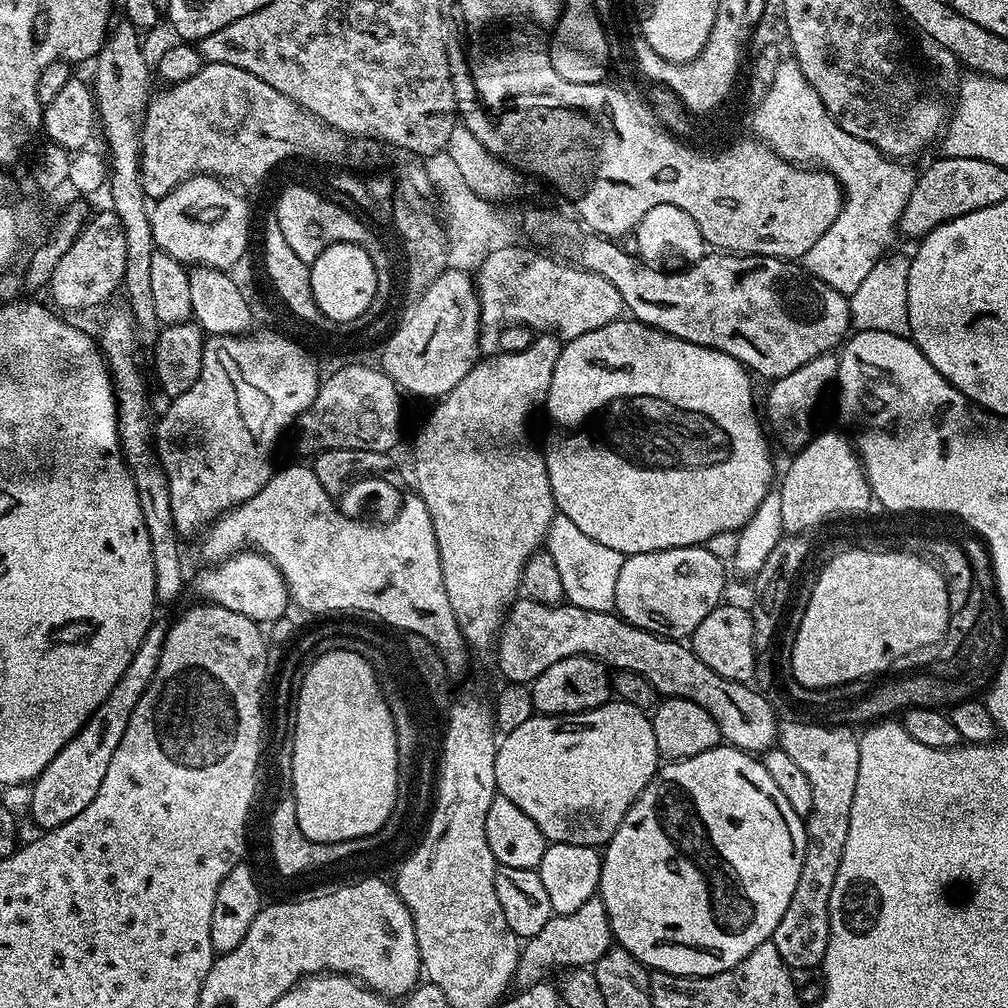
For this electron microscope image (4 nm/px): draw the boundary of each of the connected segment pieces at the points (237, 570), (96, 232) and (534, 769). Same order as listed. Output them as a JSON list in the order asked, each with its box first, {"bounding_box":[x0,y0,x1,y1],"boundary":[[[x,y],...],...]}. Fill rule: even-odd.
[{"bounding_box":[196,550,290,626],"boundary":[[[251,550],[236,552],[226,560],[204,566],[196,576],[196,592],[201,601],[234,610],[234,614],[246,614],[246,618],[261,626],[282,618],[290,608],[288,587],[278,566],[260,552]]]},{"bounding_box":[50,210,126,313],"boundary":[[[105,210],[85,223],[74,246],[70,246],[70,250],[62,254],[58,266],[54,266],[50,285],[53,300],[51,303],[57,309],[65,308],[60,309],[65,313],[96,308],[99,304],[106,303],[116,291],[121,291],[125,274],[126,230],[122,228],[122,222],[116,212]]]},{"bounding_box":[494,698,661,849],"boundary":[[[612,698],[594,710],[569,716],[533,714],[499,741],[494,774],[497,793],[510,798],[518,810],[530,814],[545,840],[599,849],[616,833],[622,818],[626,818],[630,806],[634,806],[642,790],[646,790],[661,764],[649,713],[638,706],[630,706],[625,700]]]}]

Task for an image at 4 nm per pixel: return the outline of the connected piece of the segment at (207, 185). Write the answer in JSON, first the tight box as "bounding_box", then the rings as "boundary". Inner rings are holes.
{"bounding_box":[151,176,248,270],"boundary":[[[192,176],[151,205],[152,233],[157,249],[186,266],[232,270],[248,248],[248,204],[235,187],[215,176]]]}

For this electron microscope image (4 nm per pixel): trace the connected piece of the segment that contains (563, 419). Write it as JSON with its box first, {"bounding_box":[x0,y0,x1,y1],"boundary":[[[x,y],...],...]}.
{"bounding_box":[542,318,774,558],"boundary":[[[631,318],[615,320],[598,330],[590,330],[590,334],[582,334],[567,341],[560,349],[558,362],[554,362],[554,378],[550,378],[548,399],[542,405],[543,411],[548,411],[549,428],[548,445],[543,445],[542,451],[558,512],[570,518],[586,537],[620,551],[625,558],[643,552],[685,548],[695,544],[704,546],[714,534],[743,528],[754,510],[758,510],[758,502],[762,502],[762,498],[766,498],[766,494],[774,488],[772,456],[768,453],[769,437],[762,427],[761,417],[760,420],[756,417],[756,408],[752,405],[751,379],[753,377],[748,369],[730,354],[686,342]]]}

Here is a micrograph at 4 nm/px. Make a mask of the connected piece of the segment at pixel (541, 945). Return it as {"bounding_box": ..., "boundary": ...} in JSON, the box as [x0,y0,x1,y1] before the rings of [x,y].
{"bounding_box":[514,895,613,989],"boundary":[[[599,895],[592,896],[574,914],[556,916],[534,937],[525,939],[520,950],[520,961],[516,967],[514,984],[517,989],[529,988],[545,979],[544,968],[555,970],[584,970],[595,966],[613,947],[612,927],[606,914],[606,906]]]}

